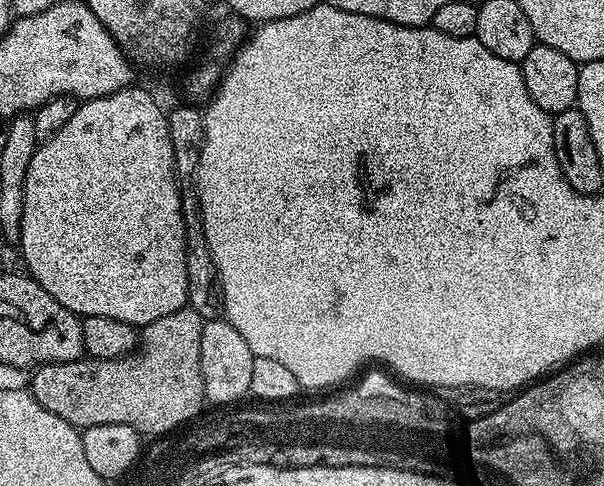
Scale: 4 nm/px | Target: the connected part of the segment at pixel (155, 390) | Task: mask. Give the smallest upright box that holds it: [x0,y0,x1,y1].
[30,307,205,439]

